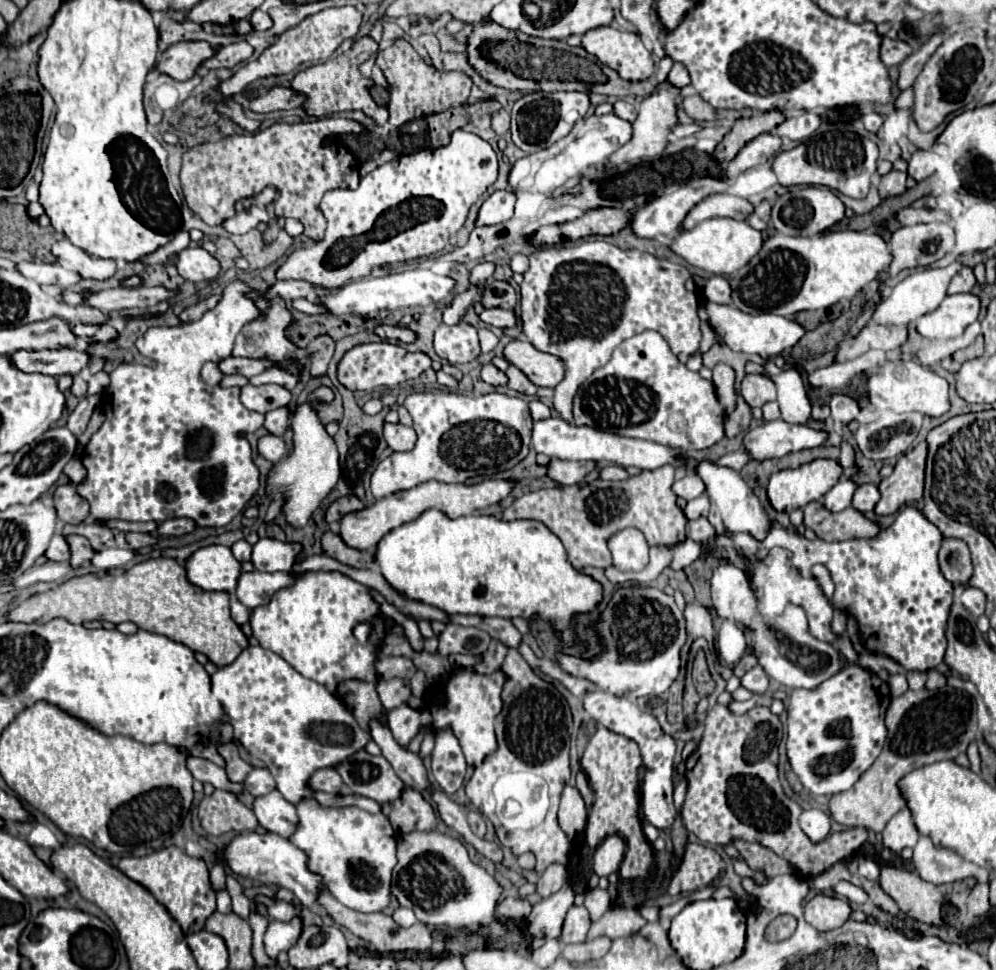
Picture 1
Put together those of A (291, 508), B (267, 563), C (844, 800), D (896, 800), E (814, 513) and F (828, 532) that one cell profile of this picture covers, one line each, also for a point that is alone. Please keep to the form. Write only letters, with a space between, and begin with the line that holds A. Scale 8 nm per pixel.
A
B
C D
E F

